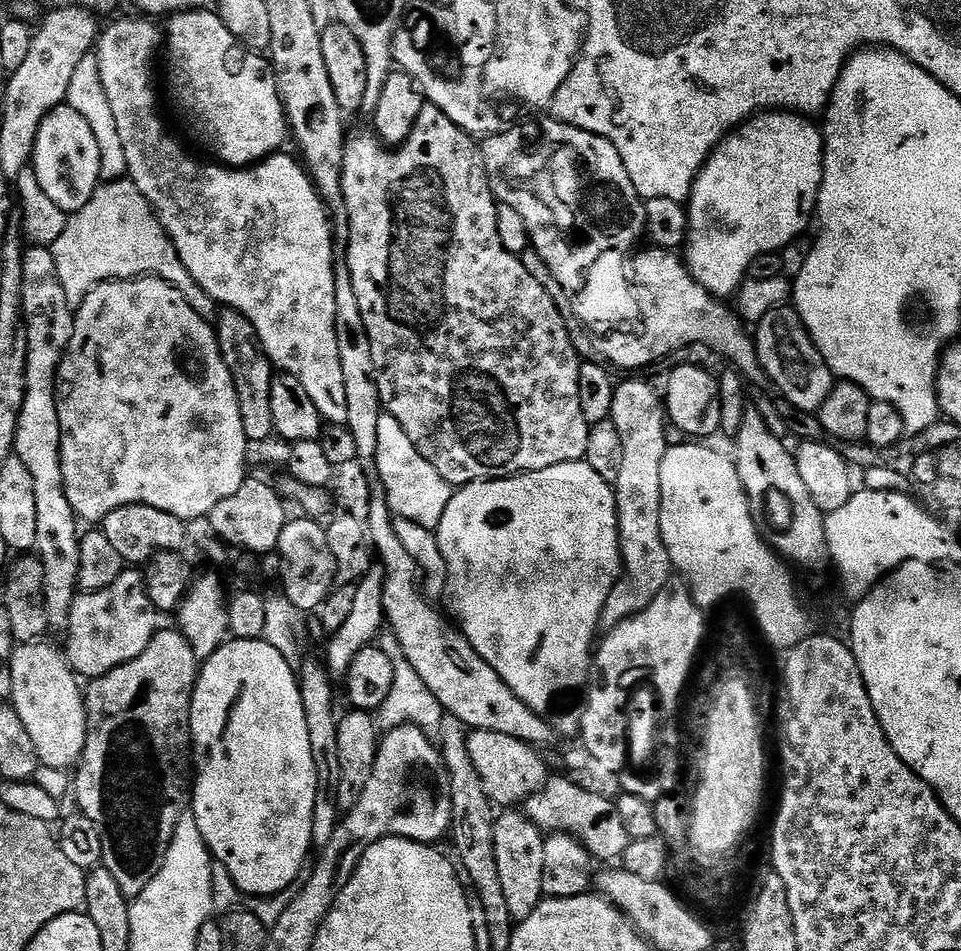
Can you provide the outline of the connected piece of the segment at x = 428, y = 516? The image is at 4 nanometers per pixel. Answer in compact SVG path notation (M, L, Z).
M387 414L378 418L378 454L374 472L384 483L383 494L392 508L393 517L418 522L418 526L433 530L442 522L442 514L446 514L446 506L450 506L453 485L448 484L422 454L418 454L414 442L406 438L406 430L398 426L398 418Z

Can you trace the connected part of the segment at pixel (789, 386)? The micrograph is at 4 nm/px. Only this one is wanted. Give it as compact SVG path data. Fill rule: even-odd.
M783 306L770 309L761 318L754 332L760 365L763 366L769 381L781 393L783 399L791 402L803 412L816 412L830 394L834 377L826 366L820 351L814 346L806 326L800 320L795 307Z

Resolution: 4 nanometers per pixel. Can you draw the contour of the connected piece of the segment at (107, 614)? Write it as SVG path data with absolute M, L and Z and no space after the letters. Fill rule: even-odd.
M125 570L112 585L97 592L81 591L70 606L66 659L77 677L95 678L119 664L138 658L156 637L158 613L150 602L146 576L140 570Z

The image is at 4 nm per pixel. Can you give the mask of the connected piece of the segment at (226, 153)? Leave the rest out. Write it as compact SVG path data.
M215 11L178 12L167 17L166 52L168 48L168 88L176 99L182 115L188 119L194 135L209 152L209 157L229 168L247 168L259 164L268 156L277 155L284 143L290 140L289 120L284 112L276 88L271 63L261 53L244 48L226 30L222 18Z

